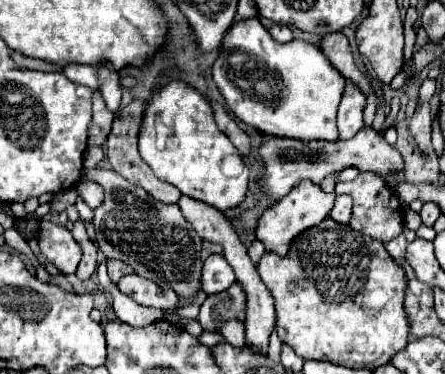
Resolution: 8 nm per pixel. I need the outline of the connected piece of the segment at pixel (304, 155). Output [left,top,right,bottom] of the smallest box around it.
[258,127,404,203]

